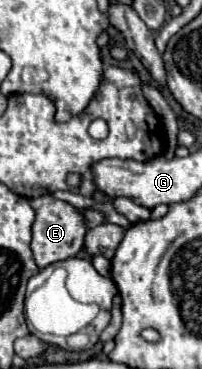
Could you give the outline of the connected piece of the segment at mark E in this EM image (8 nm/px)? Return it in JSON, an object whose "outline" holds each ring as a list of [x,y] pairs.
{"outline":[[[53,195],[37,197],[31,203],[37,211],[37,219],[35,219],[35,225],[33,225],[33,243],[31,243],[37,265],[43,269],[51,263],[75,257],[83,249],[83,237],[85,237],[85,231],[87,231],[87,227],[83,223],[83,215],[73,205],[59,201]]]}

